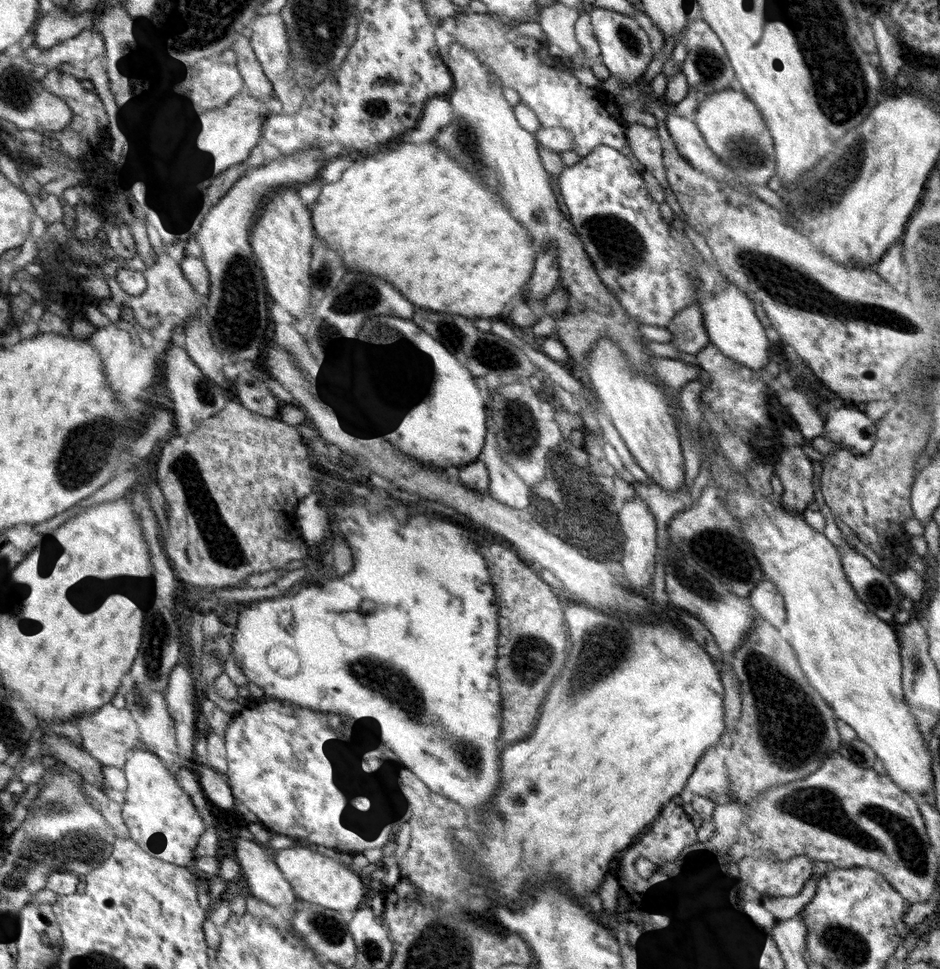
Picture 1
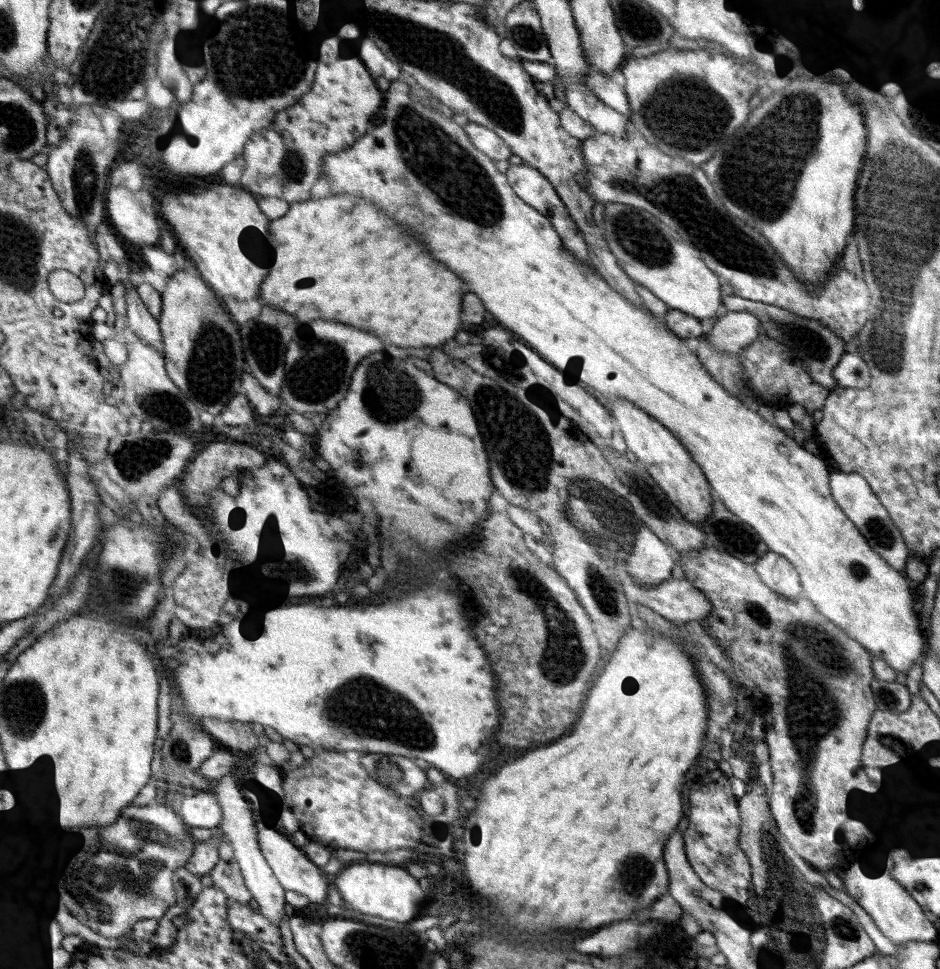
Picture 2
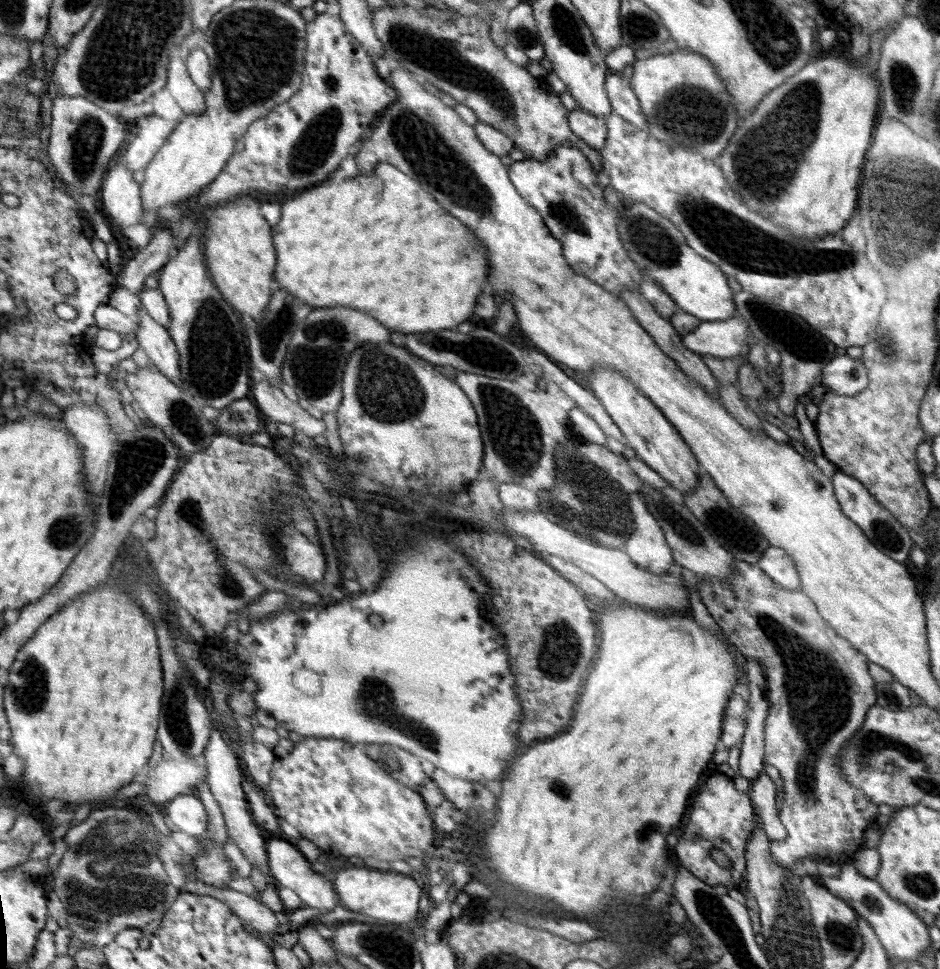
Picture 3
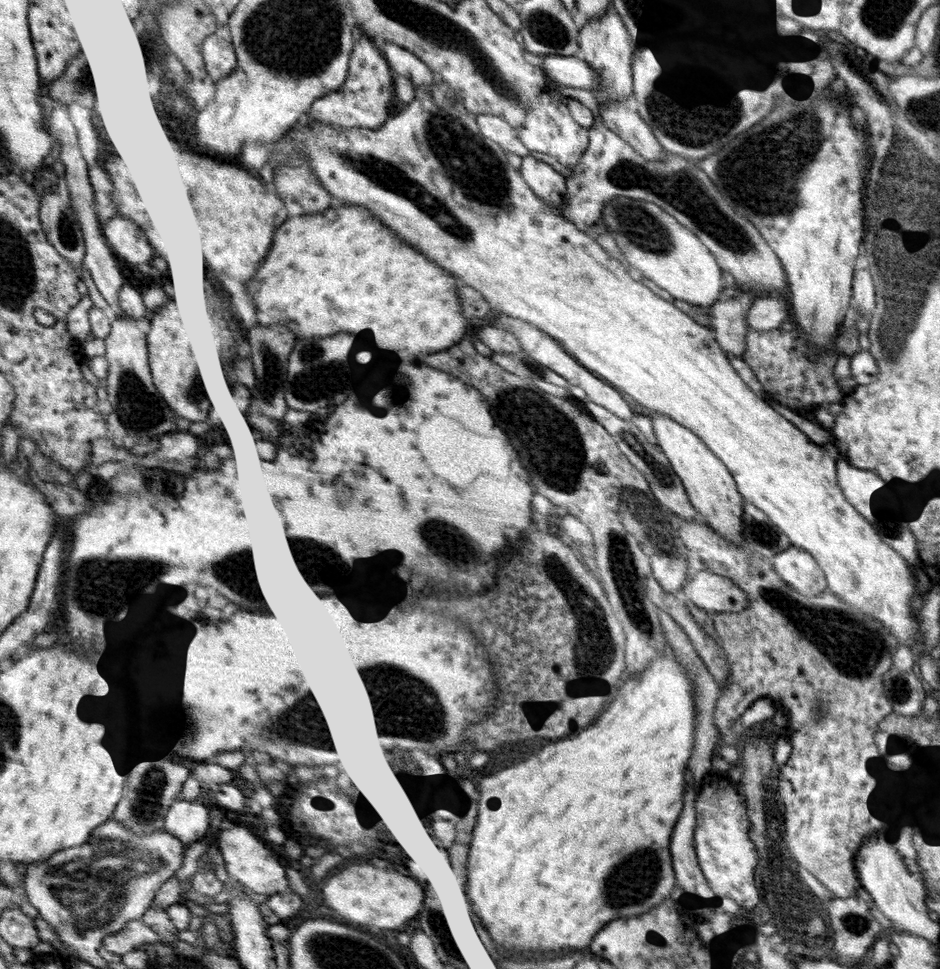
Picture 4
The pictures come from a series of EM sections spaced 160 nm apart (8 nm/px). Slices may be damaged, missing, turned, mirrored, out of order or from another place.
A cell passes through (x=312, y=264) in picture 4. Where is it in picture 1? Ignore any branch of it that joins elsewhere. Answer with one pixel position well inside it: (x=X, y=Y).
(x=412, y=215)

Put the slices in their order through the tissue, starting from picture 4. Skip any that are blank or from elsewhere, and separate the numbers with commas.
4, 2, 3, 1

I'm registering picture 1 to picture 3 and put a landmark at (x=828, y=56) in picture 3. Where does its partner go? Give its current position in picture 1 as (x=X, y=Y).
(x=885, y=111)

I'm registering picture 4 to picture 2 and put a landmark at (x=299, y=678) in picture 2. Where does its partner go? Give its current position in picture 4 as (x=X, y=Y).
(x=278, y=687)

